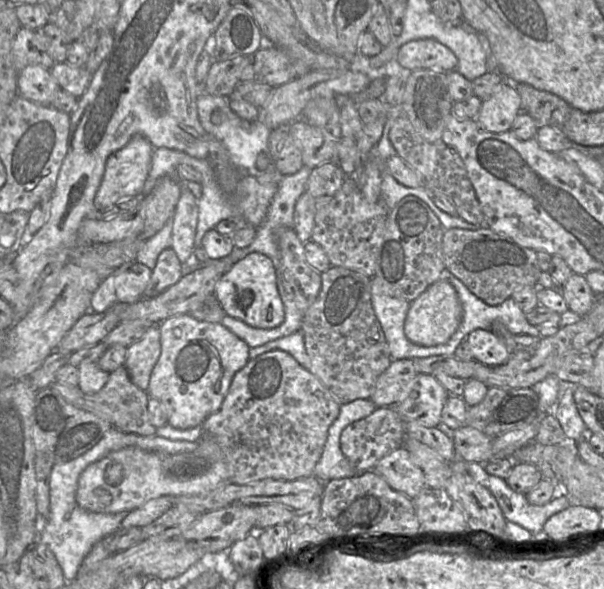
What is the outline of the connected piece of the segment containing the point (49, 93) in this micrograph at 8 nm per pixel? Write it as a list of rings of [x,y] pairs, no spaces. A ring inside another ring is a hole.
[[[29,65],[17,73],[18,96],[40,105],[49,105],[60,89],[49,69]]]

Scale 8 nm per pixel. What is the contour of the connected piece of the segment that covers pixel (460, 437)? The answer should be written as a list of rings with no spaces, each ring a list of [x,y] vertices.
[[[464,424],[450,432],[454,443],[456,458],[464,462],[485,464],[492,460],[493,438],[483,432]]]

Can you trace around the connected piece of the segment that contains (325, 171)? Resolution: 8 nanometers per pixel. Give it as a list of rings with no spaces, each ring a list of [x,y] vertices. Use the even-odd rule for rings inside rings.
[[[336,162],[323,163],[311,169],[305,192],[317,199],[334,195],[346,179]]]

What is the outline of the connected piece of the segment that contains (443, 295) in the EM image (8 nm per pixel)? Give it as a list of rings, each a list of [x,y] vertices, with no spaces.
[[[442,277],[410,303],[404,322],[404,334],[408,340],[420,346],[444,344],[457,330],[461,318],[462,306],[457,292],[450,281]]]

